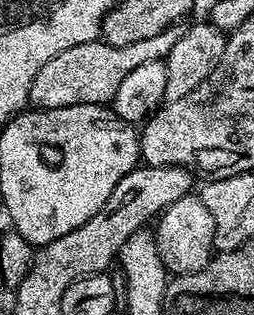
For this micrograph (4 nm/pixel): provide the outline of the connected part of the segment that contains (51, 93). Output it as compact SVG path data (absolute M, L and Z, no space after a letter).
M171 25L166 31L160 31L151 39L142 39L139 43L126 43L126 47L107 45L103 39L90 43L82 43L78 47L70 47L42 67L38 75L30 83L28 105L33 110L57 109L58 107L74 107L75 105L103 105L107 106L114 99L118 86L130 71L142 67L142 63L164 61L174 51L174 43L182 39L185 26Z

